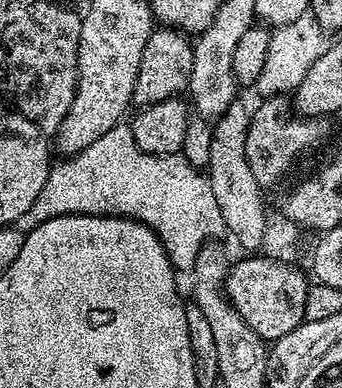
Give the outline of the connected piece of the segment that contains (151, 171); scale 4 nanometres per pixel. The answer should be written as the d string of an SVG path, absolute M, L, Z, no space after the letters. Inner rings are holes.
M130 124L114 125L97 143L89 143L85 151L70 154L63 162L52 168L41 195L37 195L37 203L25 211L17 222L18 228L26 231L36 229L41 223L58 217L69 215L89 215L90 217L131 217L142 225L148 225L161 239L172 265L176 267L192 267L197 261L198 252L207 244L224 236L225 226L221 207L217 207L217 199L213 196L208 178L195 168L179 153L170 153L164 157L149 155L137 147L137 139L133 139Z

